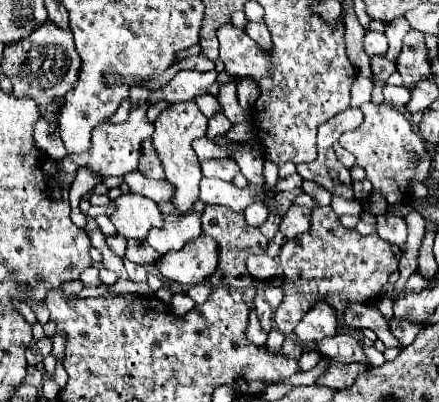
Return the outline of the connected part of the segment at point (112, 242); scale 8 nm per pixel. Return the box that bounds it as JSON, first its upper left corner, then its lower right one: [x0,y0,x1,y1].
[106,235,126,257]

